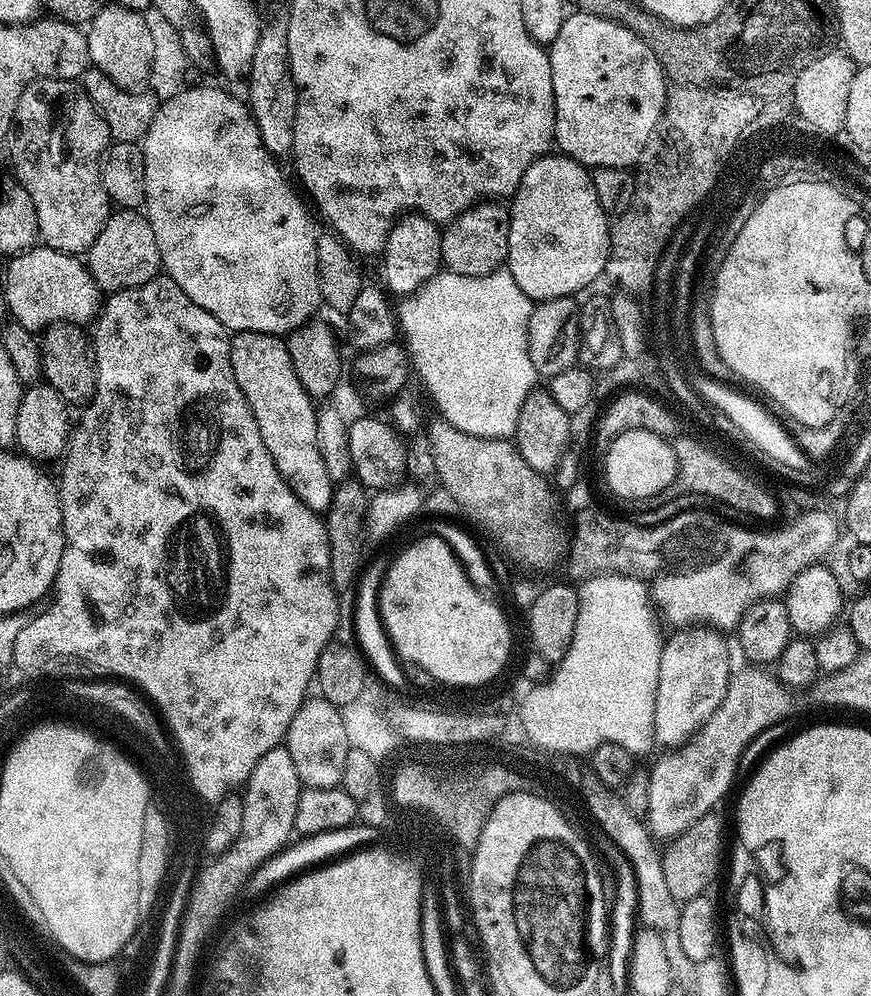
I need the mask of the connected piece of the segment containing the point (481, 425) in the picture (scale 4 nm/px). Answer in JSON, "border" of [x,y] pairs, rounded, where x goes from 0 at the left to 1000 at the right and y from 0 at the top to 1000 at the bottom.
{"border":[[[582,268],[557,277],[536,277],[506,271],[481,291],[458,302],[457,333],[468,351],[472,372],[482,377],[488,392],[496,397],[505,413],[502,415],[517,428],[559,442],[591,439],[599,404],[604,404],[618,383],[606,350],[606,324],[612,308],[613,303],[595,291],[595,283],[590,283]]]}

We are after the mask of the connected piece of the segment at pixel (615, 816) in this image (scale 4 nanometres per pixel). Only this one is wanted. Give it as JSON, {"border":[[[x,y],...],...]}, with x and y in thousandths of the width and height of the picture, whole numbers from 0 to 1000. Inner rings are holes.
{"border":[[[683,790],[676,793],[676,807],[674,818],[681,819],[689,826],[688,834],[704,848],[712,851],[714,857],[727,870],[728,882],[731,884],[731,914],[732,924],[738,931],[755,934],[760,942],[760,950],[765,950],[767,965],[773,973],[791,971],[792,965],[783,956],[783,946],[778,944],[778,922],[781,921],[782,905],[769,898],[765,890],[765,878],[760,873],[762,864],[759,852],[753,852],[754,844],[751,842],[743,826],[729,820],[720,813],[715,798],[708,797],[701,790]],[[707,797],[707,799],[706,799]],[[753,846],[753,847],[752,847]]]}

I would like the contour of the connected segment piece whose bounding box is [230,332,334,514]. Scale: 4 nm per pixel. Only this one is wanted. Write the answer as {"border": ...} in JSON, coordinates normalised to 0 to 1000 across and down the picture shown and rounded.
{"border":[[[273,333],[265,338],[264,367],[269,367],[269,384],[273,384],[273,392],[282,396],[282,404],[292,416],[292,424],[296,424],[296,432],[301,436],[301,444],[305,444],[305,452],[315,460],[315,468],[324,476],[324,480],[347,500],[347,504],[358,514],[375,515],[381,507],[383,484],[374,476],[374,464],[370,464],[370,456],[365,452],[365,424],[363,423],[364,407],[359,399],[342,384],[342,376],[338,376],[338,363],[333,363],[333,351],[323,338],[295,333]]]}

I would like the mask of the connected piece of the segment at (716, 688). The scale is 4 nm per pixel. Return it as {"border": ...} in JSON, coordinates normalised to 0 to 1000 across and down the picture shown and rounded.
{"border":[[[808,629],[803,632],[804,639],[813,643],[808,655],[793,655],[798,645],[798,634],[785,633],[781,639],[782,655],[759,654],[755,669],[755,697],[751,713],[751,737],[753,747],[762,753],[778,751],[791,743],[827,711],[831,698],[836,695],[836,685],[843,678],[840,663],[835,659],[830,638],[820,637],[819,632]]]}

